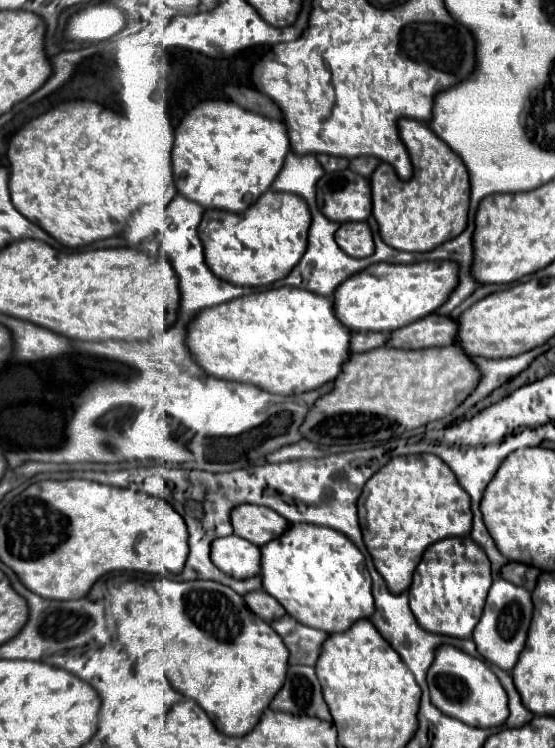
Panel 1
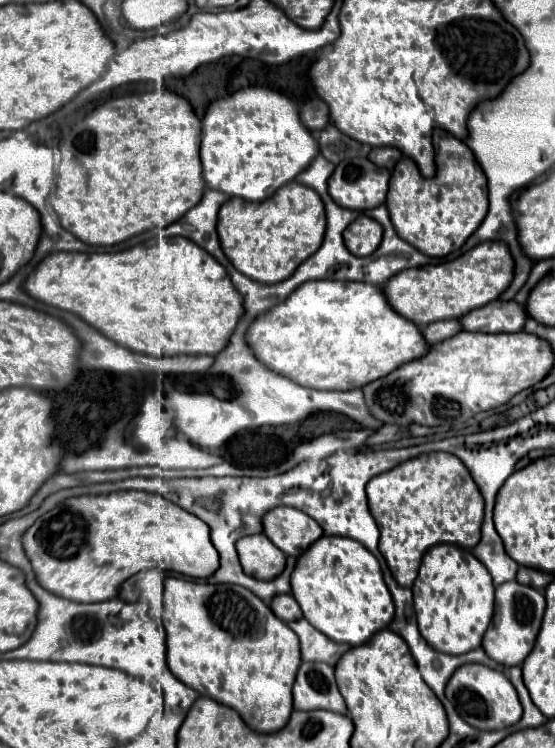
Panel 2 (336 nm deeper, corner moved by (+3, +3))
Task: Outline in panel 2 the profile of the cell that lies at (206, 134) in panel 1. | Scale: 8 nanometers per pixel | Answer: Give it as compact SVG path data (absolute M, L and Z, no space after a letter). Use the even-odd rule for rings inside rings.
M268 87L242 88L230 97L212 101L204 113L202 143L200 143L202 177L206 181L206 187L218 189L230 197L242 197L246 201L262 201L270 197L278 187L292 181L300 171L304 171L316 155L318 155L318 143L300 123L296 105L288 97Z

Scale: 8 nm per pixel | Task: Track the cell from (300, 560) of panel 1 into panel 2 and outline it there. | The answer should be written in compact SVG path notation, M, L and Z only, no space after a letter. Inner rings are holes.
M322 535L318 541L314 541L300 557L296 563L292 577L292 595L296 597L304 619L316 629L320 629L326 637L338 643L348 643L350 647L366 643L374 633L382 631L388 627L388 623L394 617L394 603L392 595L382 579L382 571L378 565L378 559L358 541L348 539L348 537L338 537L338 535Z

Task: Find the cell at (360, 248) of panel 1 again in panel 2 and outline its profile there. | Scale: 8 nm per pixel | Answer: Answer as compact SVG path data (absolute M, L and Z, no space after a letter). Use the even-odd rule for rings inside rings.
M356 217L344 231L344 243L356 257L370 255L382 241L382 225L372 217Z

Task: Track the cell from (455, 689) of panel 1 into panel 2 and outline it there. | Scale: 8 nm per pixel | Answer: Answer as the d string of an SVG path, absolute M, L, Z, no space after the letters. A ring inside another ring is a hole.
M466 663L454 671L446 685L446 699L456 707L458 715L480 731L494 731L514 725L522 717L522 705L518 693L508 677L480 663Z

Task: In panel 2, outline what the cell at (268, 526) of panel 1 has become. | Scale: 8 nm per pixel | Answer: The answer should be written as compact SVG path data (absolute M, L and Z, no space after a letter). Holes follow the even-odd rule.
M276 507L262 517L266 537L290 557L302 555L320 535L320 525L294 507Z

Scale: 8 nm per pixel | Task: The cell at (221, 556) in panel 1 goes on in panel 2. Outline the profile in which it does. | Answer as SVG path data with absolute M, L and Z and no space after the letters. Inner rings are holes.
M264 533L242 537L236 541L236 551L244 573L250 577L268 581L284 569L286 555Z

